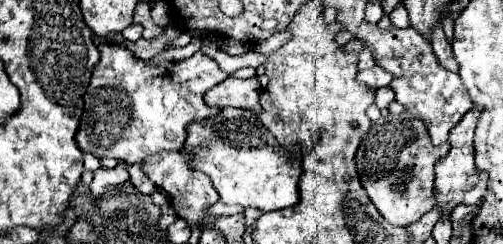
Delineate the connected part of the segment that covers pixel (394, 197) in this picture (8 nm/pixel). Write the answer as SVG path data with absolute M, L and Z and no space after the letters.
M402 112L400 116L390 114L372 124L360 142L356 166L362 186L378 212L394 226L410 226L412 222L420 220L422 214L432 210L434 164L446 154L446 142L434 146L424 122L408 112Z

